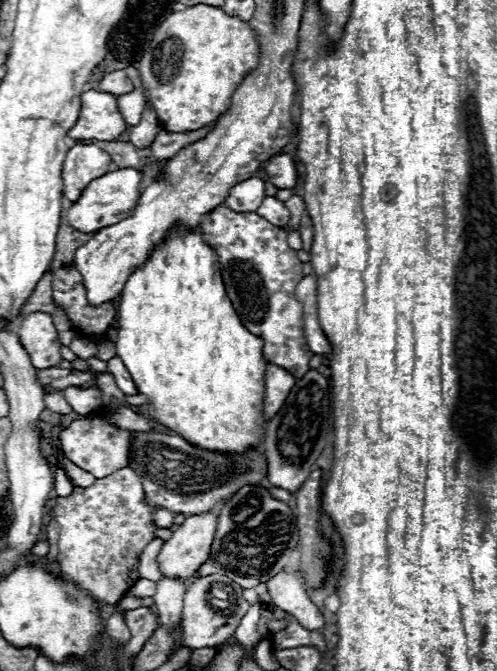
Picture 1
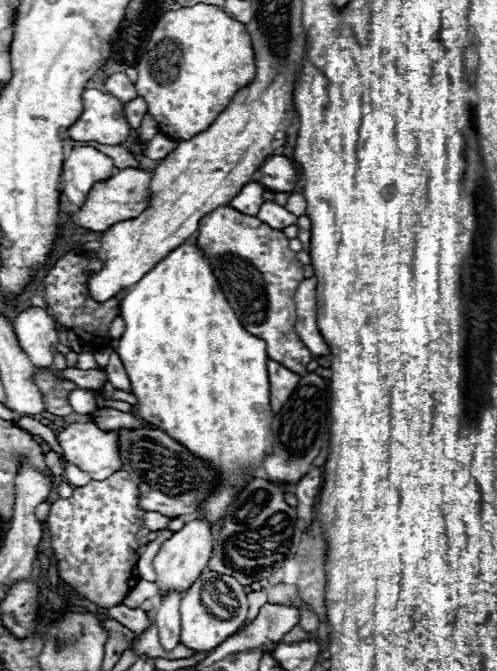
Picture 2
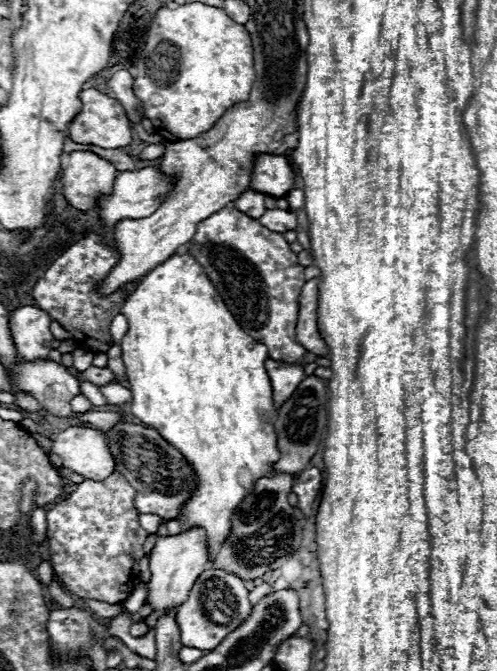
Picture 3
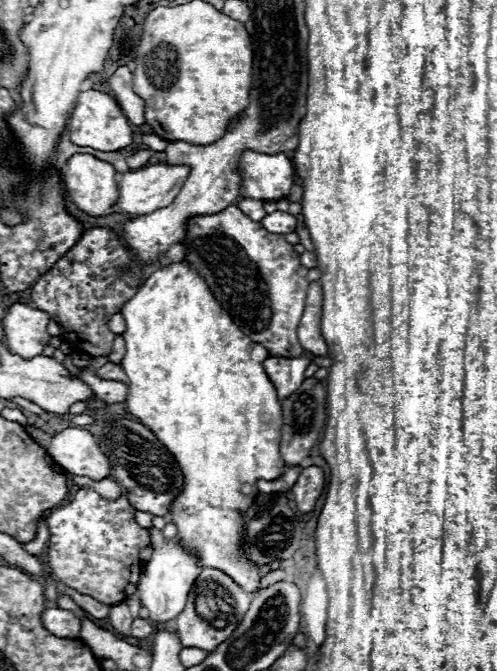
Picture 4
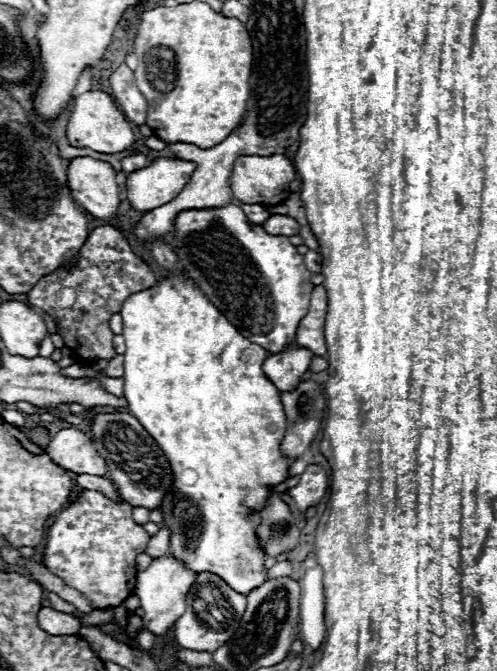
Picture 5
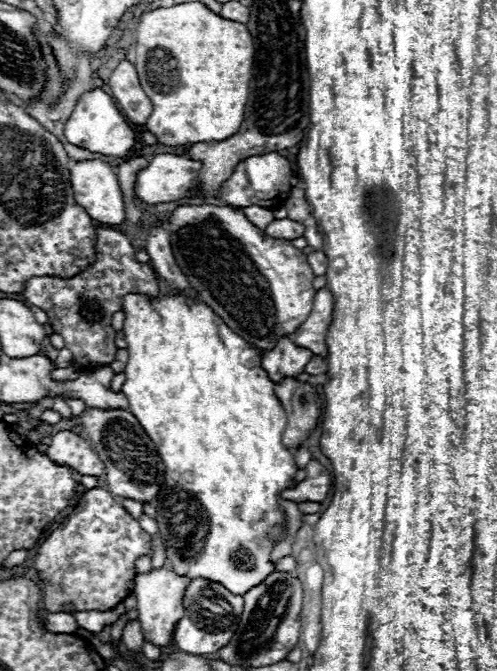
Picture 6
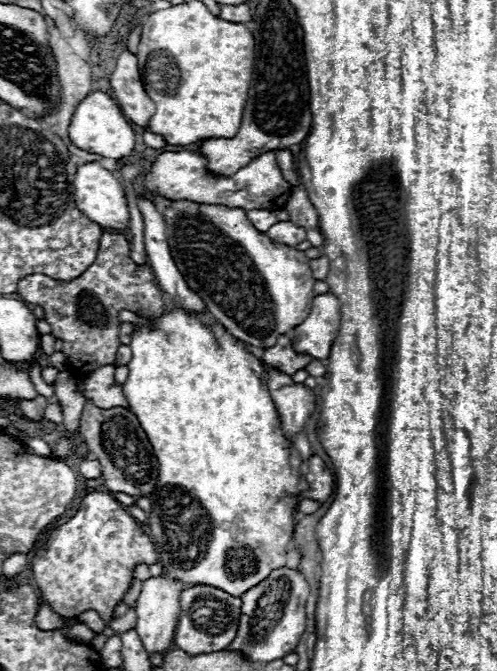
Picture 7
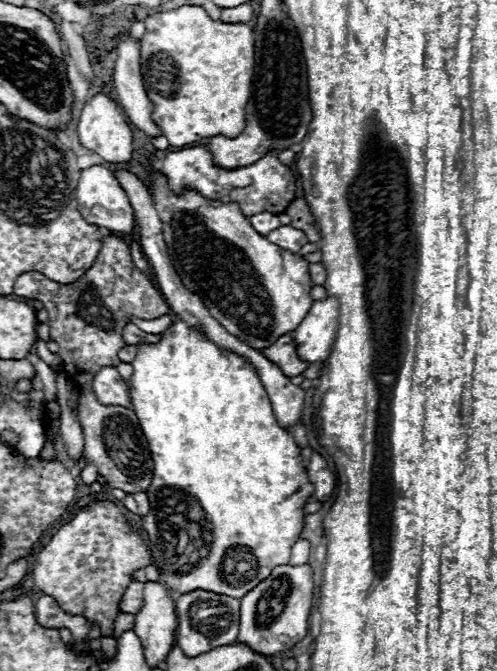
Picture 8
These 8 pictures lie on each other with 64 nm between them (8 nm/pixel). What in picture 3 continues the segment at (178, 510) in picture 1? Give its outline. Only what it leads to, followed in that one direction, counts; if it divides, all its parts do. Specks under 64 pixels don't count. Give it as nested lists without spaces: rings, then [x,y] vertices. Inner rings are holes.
[[[118,422],[108,432],[104,432],[110,454],[118,464],[118,472],[128,480],[128,484],[136,490],[134,506],[140,512],[156,514],[164,520],[172,520],[178,516],[182,502],[194,490],[194,474],[182,454],[174,450],[154,428],[130,422]]]

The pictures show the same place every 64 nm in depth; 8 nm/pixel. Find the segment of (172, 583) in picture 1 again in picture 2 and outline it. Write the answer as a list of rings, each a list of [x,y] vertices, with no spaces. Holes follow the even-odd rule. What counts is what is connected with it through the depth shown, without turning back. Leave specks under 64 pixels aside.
[[[168,594],[160,600],[154,616],[154,626],[158,628],[160,644],[164,650],[172,650],[180,644],[180,594]]]

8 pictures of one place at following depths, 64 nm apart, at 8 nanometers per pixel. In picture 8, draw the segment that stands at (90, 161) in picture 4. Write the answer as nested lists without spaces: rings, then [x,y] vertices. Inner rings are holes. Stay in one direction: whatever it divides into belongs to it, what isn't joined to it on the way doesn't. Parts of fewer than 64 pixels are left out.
[[[104,166],[84,168],[80,174],[80,180],[78,180],[78,186],[76,186],[76,200],[78,200],[78,210],[86,222],[108,228],[112,232],[132,234],[132,230],[134,230],[132,206],[128,202],[126,192],[122,190],[122,186],[118,184],[118,180],[114,178],[114,174],[108,168],[104,168]]]

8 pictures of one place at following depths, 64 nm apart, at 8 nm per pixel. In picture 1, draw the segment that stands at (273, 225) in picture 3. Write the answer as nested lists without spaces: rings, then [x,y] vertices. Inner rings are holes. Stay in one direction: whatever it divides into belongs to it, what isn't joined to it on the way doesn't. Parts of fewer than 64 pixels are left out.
[[[266,196],[266,198],[262,200],[262,204],[258,206],[256,212],[258,212],[258,216],[262,216],[264,220],[268,220],[270,224],[280,226],[280,228],[290,222],[290,212],[286,210],[284,202],[276,200],[274,196]]]

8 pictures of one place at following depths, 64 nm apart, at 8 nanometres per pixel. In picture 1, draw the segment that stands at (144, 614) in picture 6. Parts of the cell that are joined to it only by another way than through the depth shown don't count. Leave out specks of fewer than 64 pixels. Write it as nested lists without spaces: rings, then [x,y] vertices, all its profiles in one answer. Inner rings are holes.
[[[214,512],[208,514],[194,514],[188,516],[184,520],[184,524],[180,528],[176,528],[172,532],[172,536],[164,542],[160,554],[158,554],[158,566],[162,576],[168,578],[180,578],[184,582],[192,582],[198,568],[208,560],[210,556],[210,548],[212,548],[212,540],[214,540],[214,532],[216,532],[216,524],[218,524],[218,516]]]

